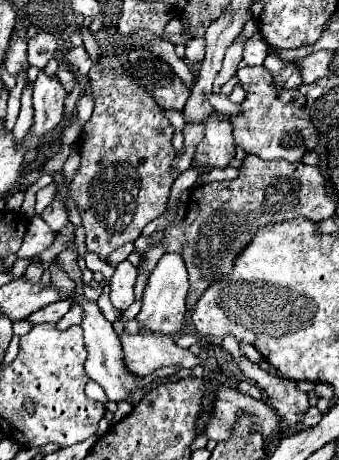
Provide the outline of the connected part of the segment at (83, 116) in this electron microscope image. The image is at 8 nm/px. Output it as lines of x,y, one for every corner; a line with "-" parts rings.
83,94
79,98
79,104
77,104
77,120
81,126
85,126
91,118
91,112
93,112
93,96
89,94

